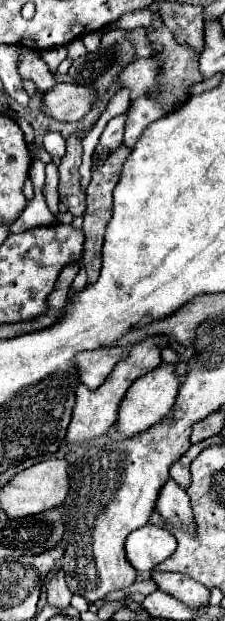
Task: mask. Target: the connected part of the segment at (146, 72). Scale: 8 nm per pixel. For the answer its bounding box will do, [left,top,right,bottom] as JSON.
[119,57,159,101]

